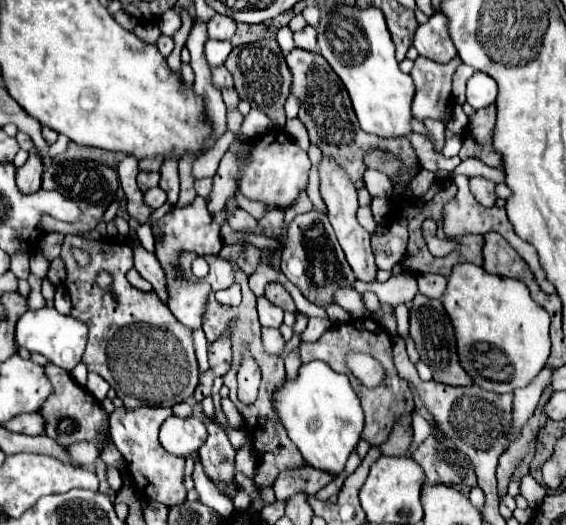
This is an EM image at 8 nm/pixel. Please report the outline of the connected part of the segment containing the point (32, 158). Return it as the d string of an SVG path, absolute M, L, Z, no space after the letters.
M29 151L29 159L23 167L17 169L17 189L21 193L35 193L41 189L41 173L43 173L43 163L37 155L37 151Z

